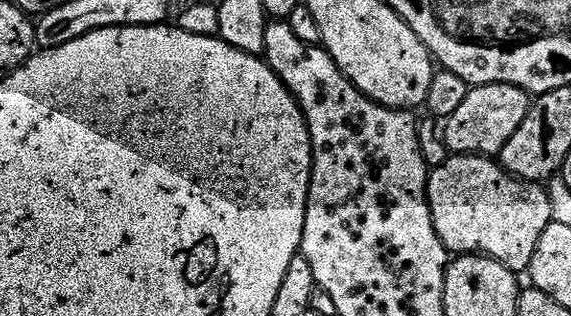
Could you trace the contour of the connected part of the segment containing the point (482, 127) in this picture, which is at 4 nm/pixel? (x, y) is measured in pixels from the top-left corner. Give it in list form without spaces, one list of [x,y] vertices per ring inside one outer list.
[[[479,83],[470,86],[467,97],[463,97],[455,113],[451,113],[443,121],[445,143],[453,153],[496,156],[507,141],[507,137],[511,137],[511,133],[519,129],[519,121],[523,121],[530,102],[530,92],[515,85]]]

